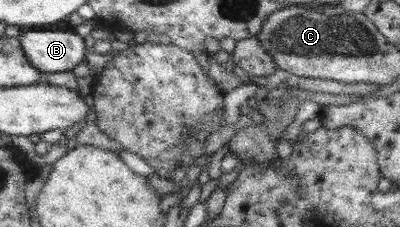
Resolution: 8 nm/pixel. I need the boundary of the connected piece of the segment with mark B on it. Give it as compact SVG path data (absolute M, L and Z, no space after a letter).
M32 28L18 40L26 58L43 75L72 71L85 60L85 40L77 32Z

